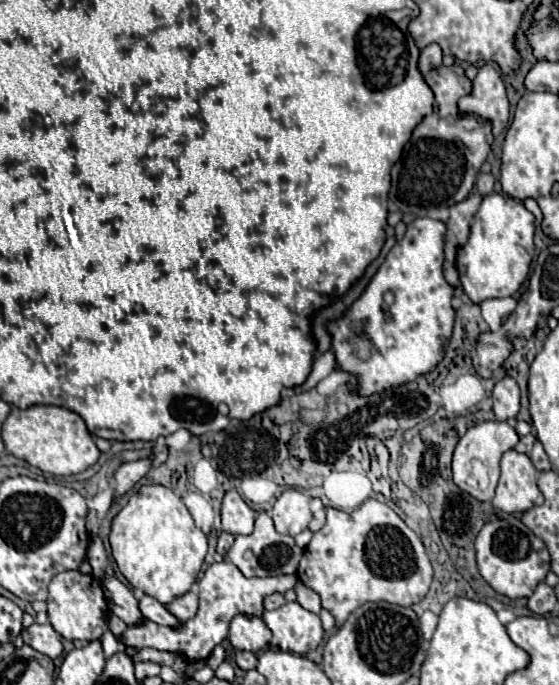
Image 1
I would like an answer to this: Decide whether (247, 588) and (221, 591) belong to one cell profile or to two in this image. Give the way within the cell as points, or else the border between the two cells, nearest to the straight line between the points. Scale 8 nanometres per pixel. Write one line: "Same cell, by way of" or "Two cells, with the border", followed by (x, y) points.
Same cell, by way of (239, 582), (225, 591)

